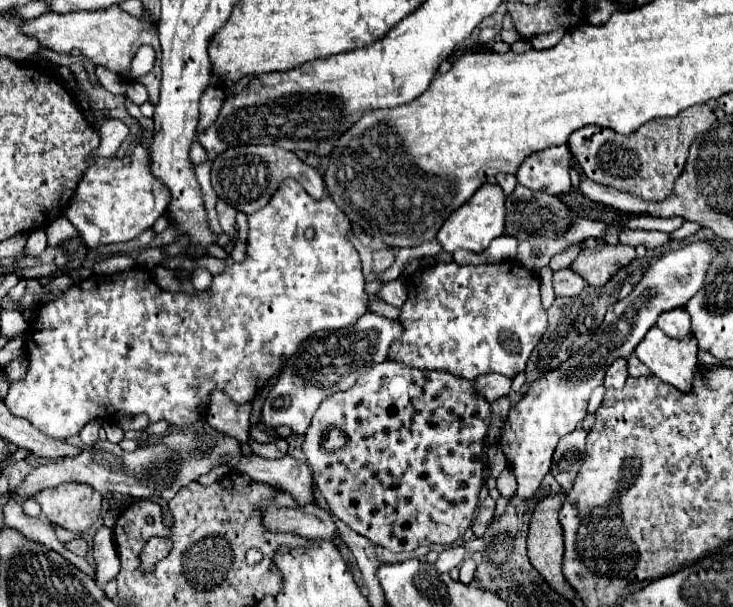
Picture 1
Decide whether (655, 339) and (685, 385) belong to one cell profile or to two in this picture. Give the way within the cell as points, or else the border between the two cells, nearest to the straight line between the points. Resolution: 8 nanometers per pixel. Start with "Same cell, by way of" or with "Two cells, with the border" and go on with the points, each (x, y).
Same cell, by way of (666, 356), (677, 367), (675, 378)

